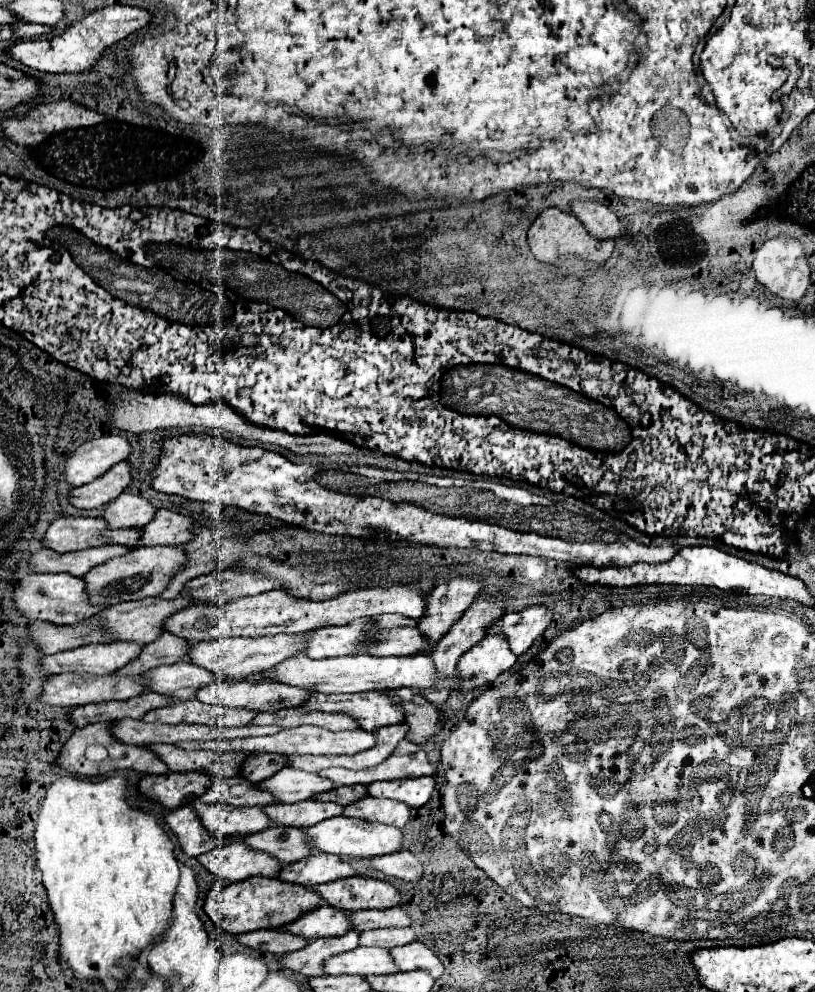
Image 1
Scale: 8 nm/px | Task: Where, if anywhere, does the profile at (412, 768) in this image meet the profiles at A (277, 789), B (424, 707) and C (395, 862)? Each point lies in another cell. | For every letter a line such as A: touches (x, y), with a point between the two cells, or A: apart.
A: touches (327, 778)
B: touches (413, 742)
C: apart

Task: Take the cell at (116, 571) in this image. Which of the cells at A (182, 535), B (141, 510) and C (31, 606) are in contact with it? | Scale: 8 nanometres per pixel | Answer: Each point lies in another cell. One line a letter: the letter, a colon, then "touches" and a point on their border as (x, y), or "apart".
A: touches (159, 545)
B: apart
C: touches (88, 595)

